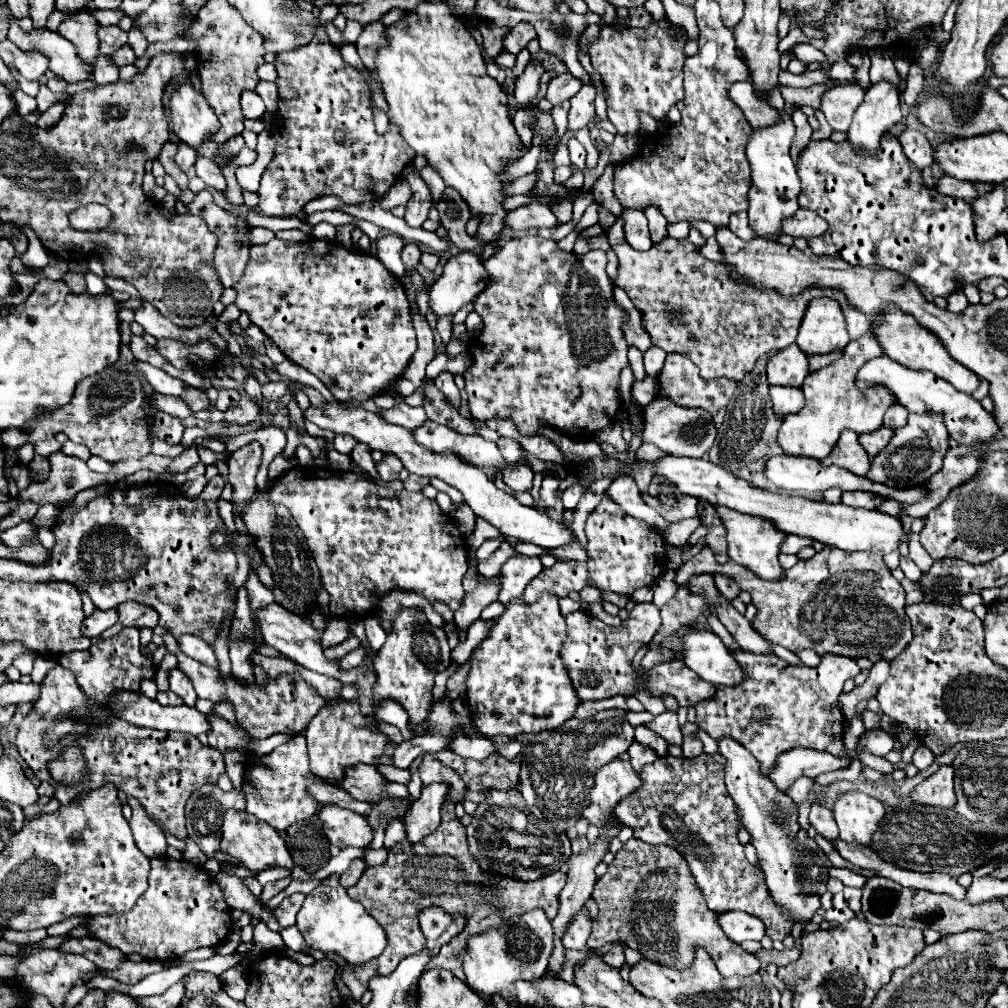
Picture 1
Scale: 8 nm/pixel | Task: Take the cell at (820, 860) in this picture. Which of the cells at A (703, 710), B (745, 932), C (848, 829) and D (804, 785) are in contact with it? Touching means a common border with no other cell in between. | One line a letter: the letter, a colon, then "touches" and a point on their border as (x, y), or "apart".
A: touches (736, 740)
B: apart
C: apart
D: touches (790, 798)

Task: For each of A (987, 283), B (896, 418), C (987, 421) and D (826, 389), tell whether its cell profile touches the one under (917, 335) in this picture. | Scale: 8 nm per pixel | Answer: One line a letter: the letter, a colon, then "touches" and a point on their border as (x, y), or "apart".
A: apart
B: apart
C: touches (928, 372)
D: touches (879, 344)

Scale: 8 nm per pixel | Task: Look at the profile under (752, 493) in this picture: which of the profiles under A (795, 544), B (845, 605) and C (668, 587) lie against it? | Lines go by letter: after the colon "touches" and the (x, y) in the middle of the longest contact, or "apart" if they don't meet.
A: touches (802, 536)
B: touches (855, 550)
C: apart

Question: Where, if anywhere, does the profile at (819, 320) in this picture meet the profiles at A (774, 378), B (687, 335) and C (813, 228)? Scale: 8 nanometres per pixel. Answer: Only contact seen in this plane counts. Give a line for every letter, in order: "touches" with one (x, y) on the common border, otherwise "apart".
A: touches (801, 349)
B: touches (839, 305)
C: apart

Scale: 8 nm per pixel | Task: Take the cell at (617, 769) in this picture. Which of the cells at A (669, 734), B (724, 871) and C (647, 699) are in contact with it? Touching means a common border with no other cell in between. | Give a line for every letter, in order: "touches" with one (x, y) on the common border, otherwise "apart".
A: apart
B: touches (630, 795)
C: apart

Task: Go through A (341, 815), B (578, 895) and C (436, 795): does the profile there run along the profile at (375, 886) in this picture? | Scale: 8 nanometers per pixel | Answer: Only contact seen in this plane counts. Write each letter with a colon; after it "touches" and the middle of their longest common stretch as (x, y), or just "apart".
A: apart
B: touches (559, 894)
C: touches (431, 832)

